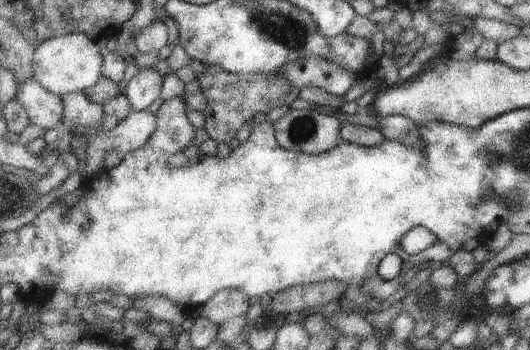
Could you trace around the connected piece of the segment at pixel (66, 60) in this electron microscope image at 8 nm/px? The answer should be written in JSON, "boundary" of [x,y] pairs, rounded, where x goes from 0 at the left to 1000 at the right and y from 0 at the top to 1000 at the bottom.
{"boundary":[[[147,89],[98,106],[72,123],[62,171],[62,223],[104,271],[149,266],[174,246],[196,211],[198,157],[187,140],[187,109]]]}

